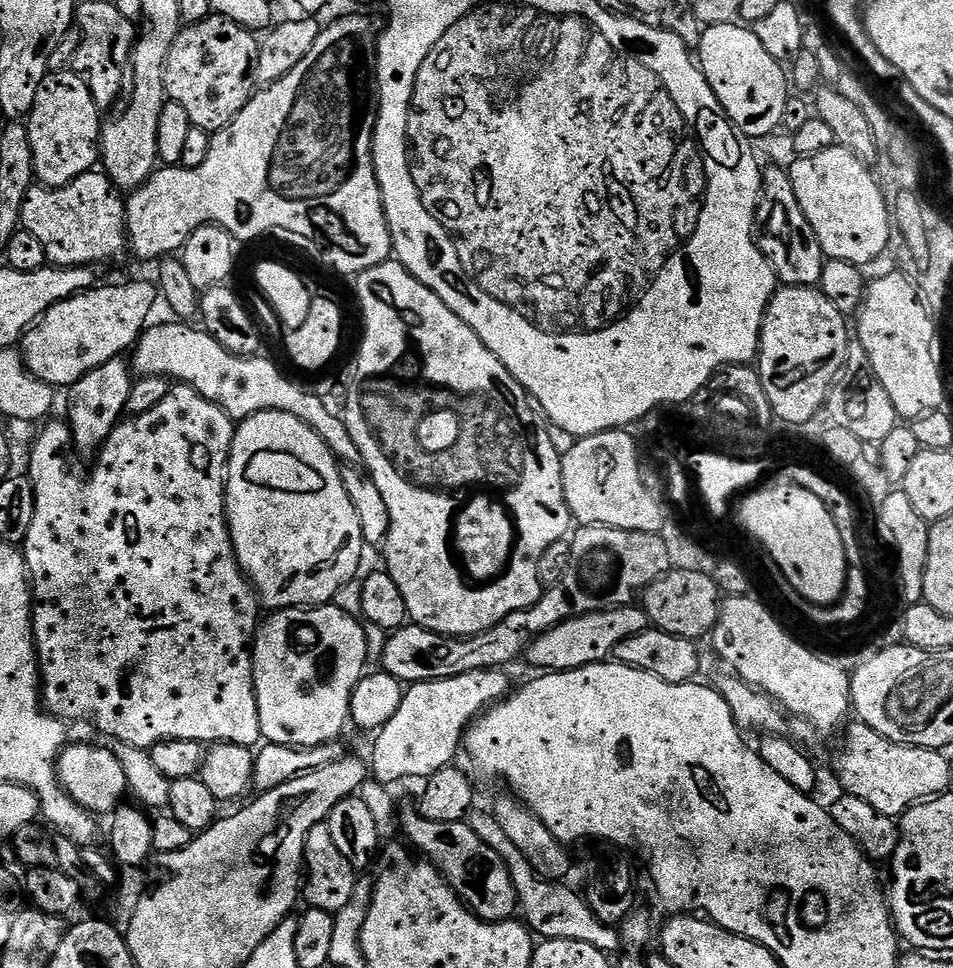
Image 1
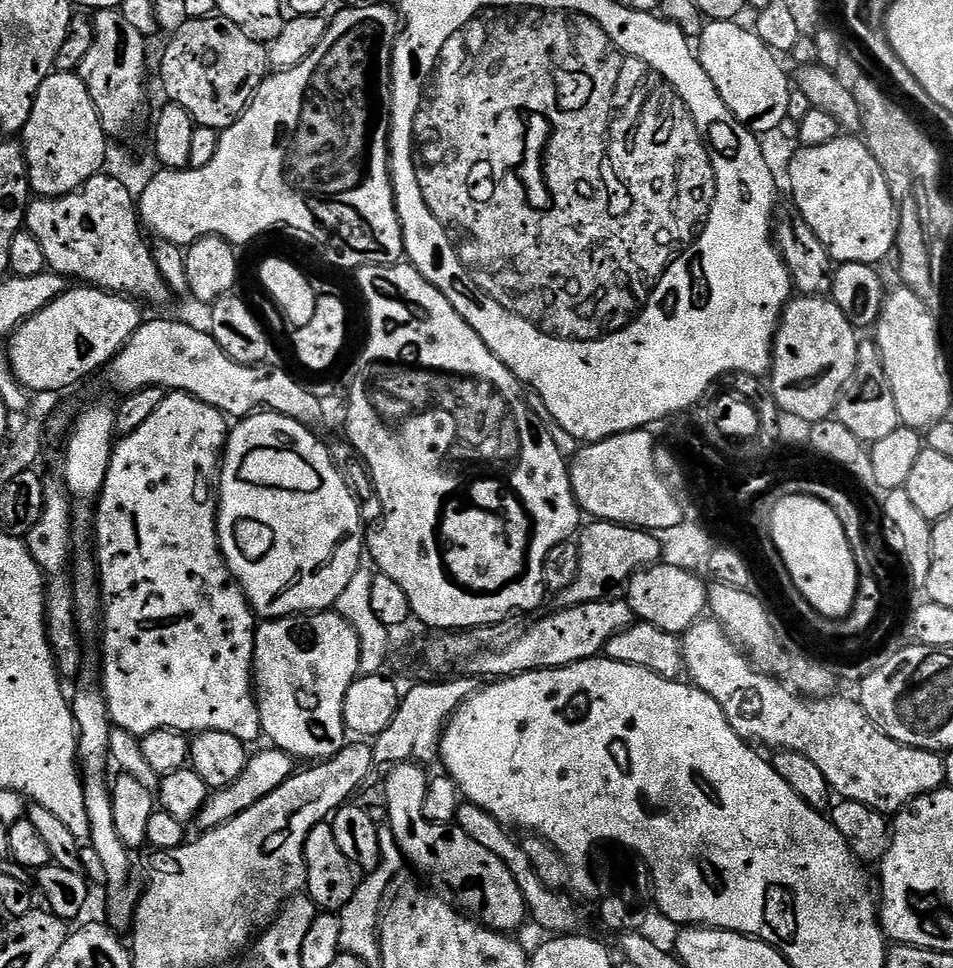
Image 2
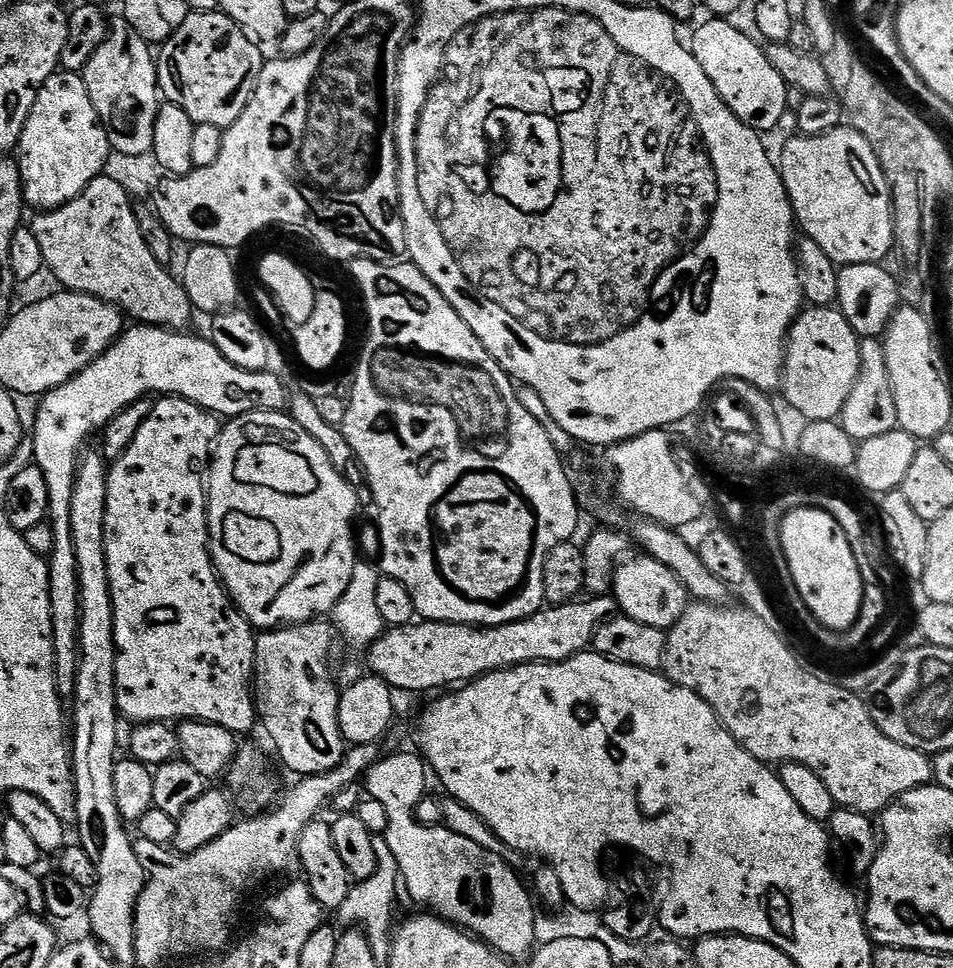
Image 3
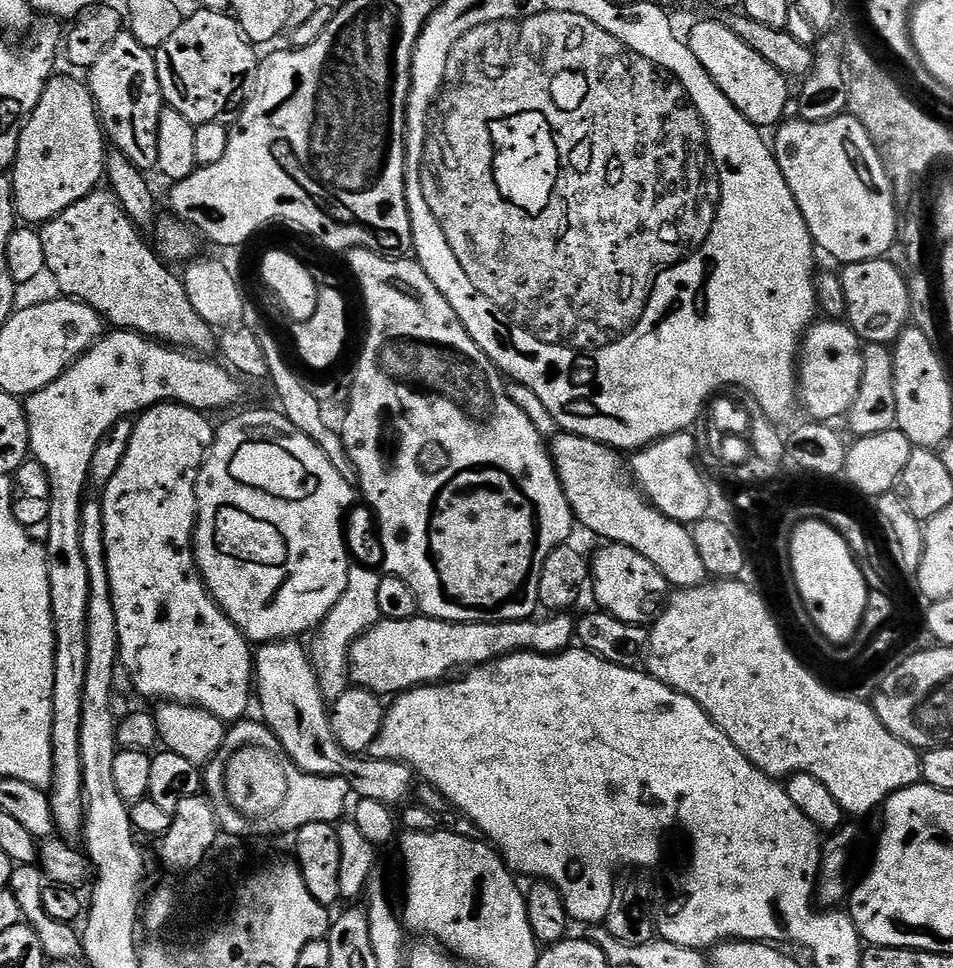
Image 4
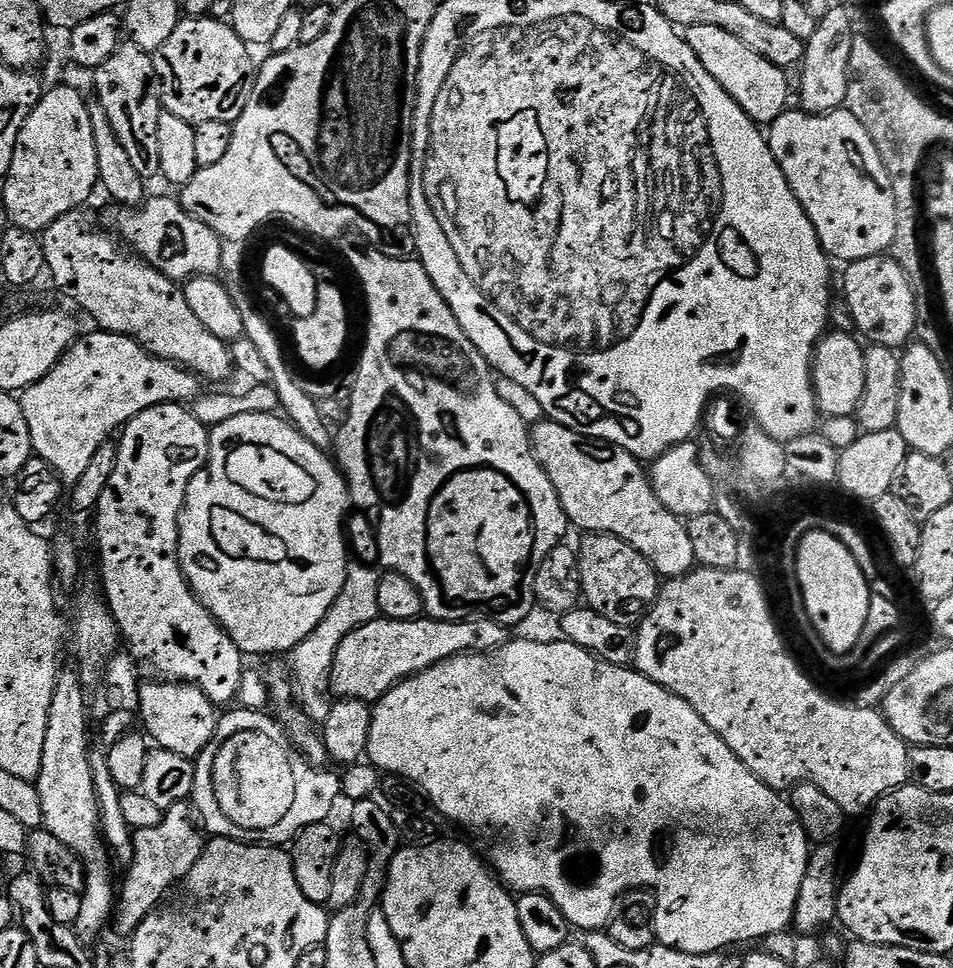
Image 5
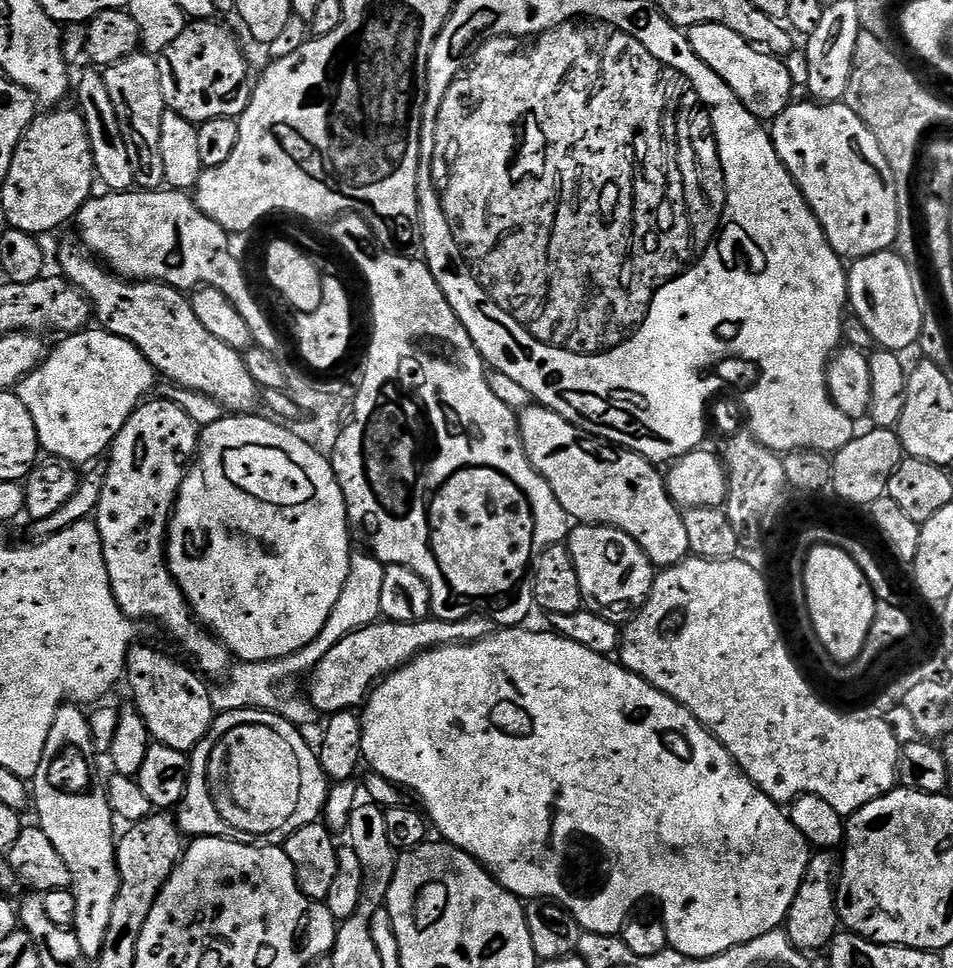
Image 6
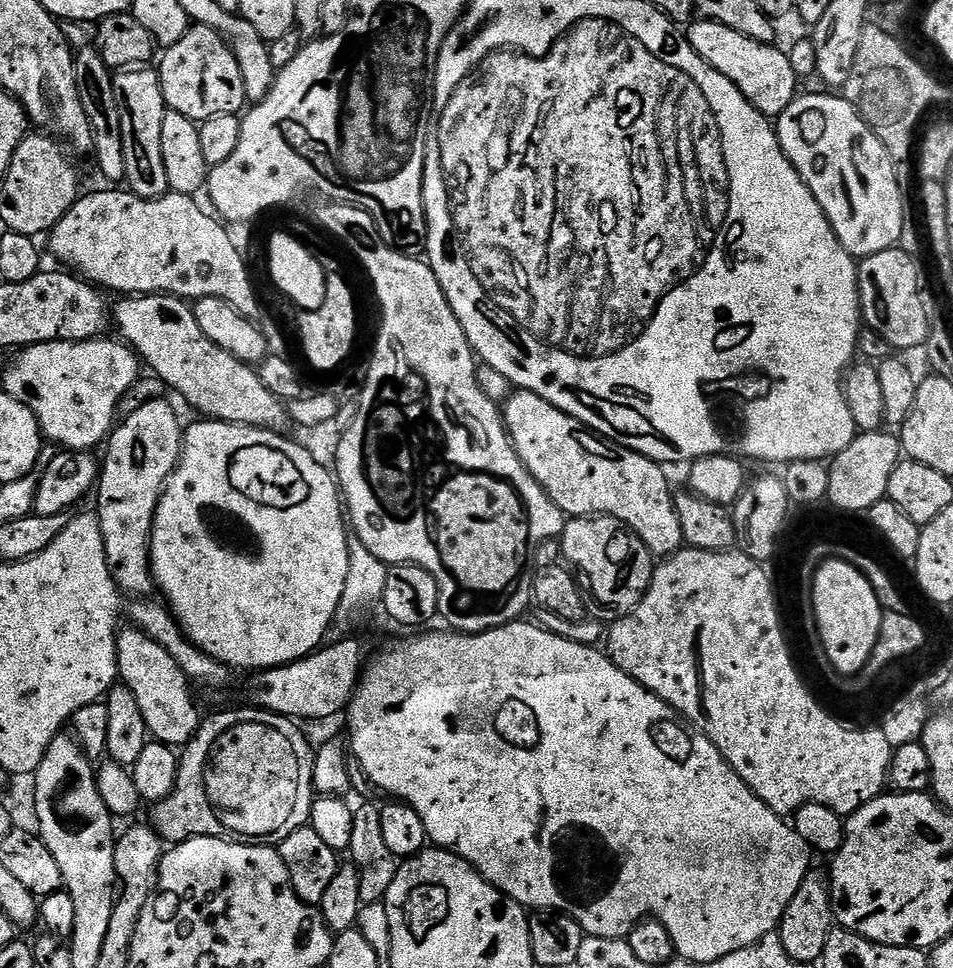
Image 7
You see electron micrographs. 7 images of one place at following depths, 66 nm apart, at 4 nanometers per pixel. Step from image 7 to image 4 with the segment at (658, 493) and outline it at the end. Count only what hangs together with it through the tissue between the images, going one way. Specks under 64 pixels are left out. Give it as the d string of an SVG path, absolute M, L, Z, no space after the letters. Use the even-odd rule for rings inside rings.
M561 431L551 437L550 451L560 485L566 494L566 502L579 527L581 524L586 531L601 536L601 541L630 546L630 550L638 550L642 558L647 558L649 562L654 562L654 566L658 566L658 570L668 579L673 589L693 588L709 579L706 566L702 566L702 557L698 555L698 550L694 546L691 531L685 525L666 518L666 514L662 514L645 498L643 492L636 487L633 477L626 471L626 460L620 457L623 455L617 449L573 432Z

